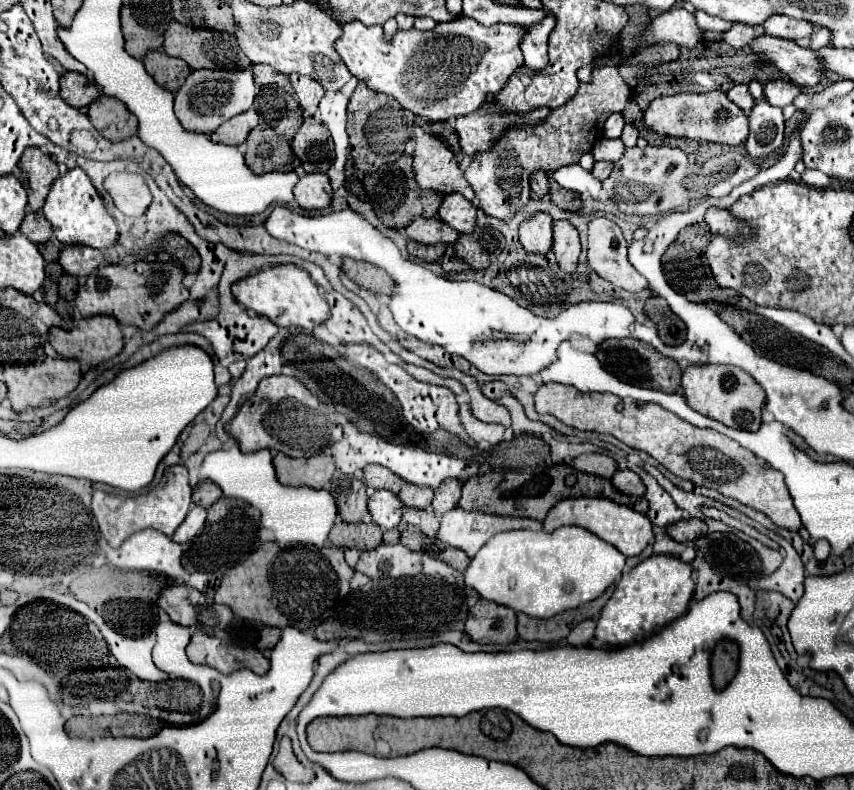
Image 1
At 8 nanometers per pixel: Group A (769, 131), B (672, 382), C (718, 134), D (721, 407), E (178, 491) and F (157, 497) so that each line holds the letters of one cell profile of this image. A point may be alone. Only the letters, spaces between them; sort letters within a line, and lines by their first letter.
A
B
C
D
E F

